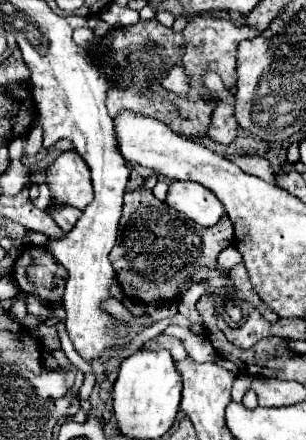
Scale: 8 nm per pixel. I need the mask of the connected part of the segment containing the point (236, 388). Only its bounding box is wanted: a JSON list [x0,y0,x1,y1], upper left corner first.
[231,375,253,403]

